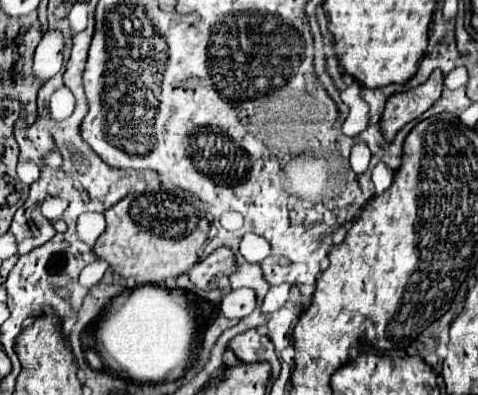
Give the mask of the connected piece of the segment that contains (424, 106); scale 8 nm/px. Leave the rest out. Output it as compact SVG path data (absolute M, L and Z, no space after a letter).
M435 70L429 80L415 90L395 94L387 100L385 110L381 114L381 132L387 142L395 138L395 134L411 120L417 120L425 110L429 110L443 92L443 74Z

